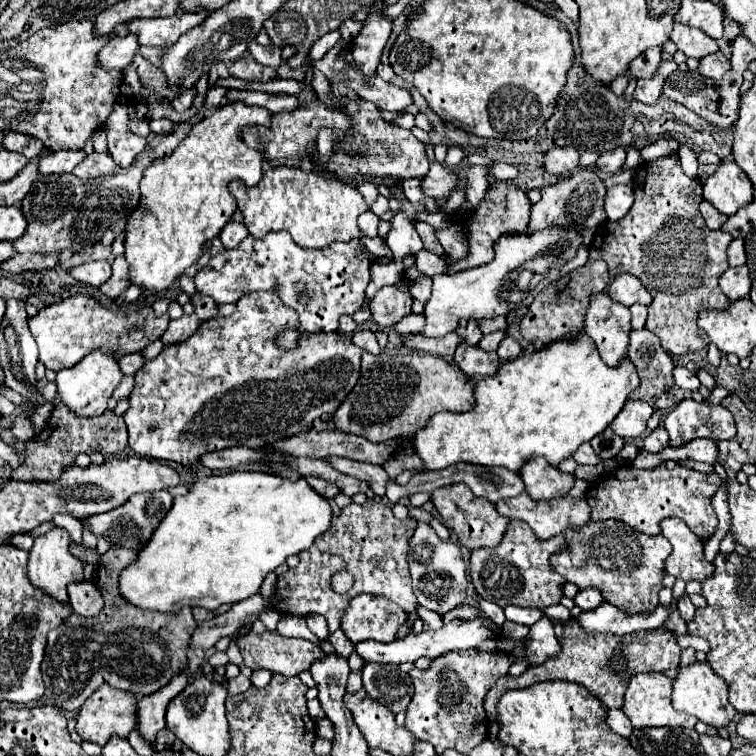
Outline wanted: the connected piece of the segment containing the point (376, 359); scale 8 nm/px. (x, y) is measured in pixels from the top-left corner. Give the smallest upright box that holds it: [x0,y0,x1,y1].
[334,353,476,443]

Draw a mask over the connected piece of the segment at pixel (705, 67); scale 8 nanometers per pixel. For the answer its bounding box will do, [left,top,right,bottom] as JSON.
[698,51,730,79]

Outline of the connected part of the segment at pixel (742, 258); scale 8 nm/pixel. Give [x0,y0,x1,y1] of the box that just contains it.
[728,239,746,267]

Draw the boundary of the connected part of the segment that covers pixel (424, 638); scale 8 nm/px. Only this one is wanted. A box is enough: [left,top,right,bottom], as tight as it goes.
[356,617,498,663]

